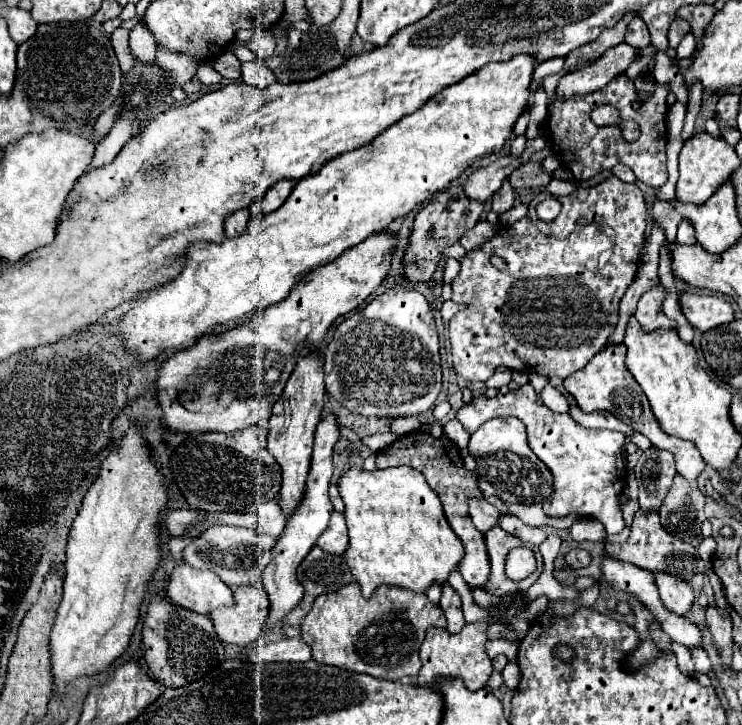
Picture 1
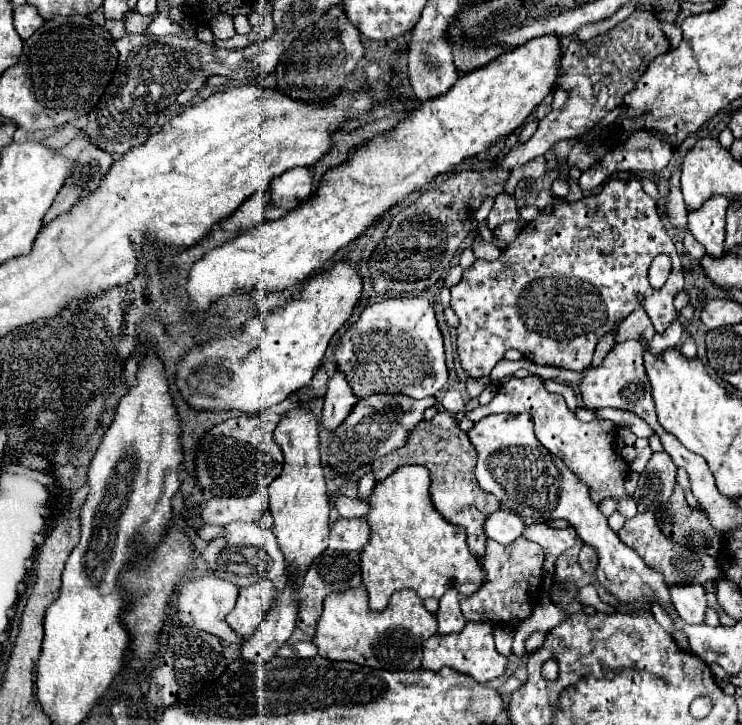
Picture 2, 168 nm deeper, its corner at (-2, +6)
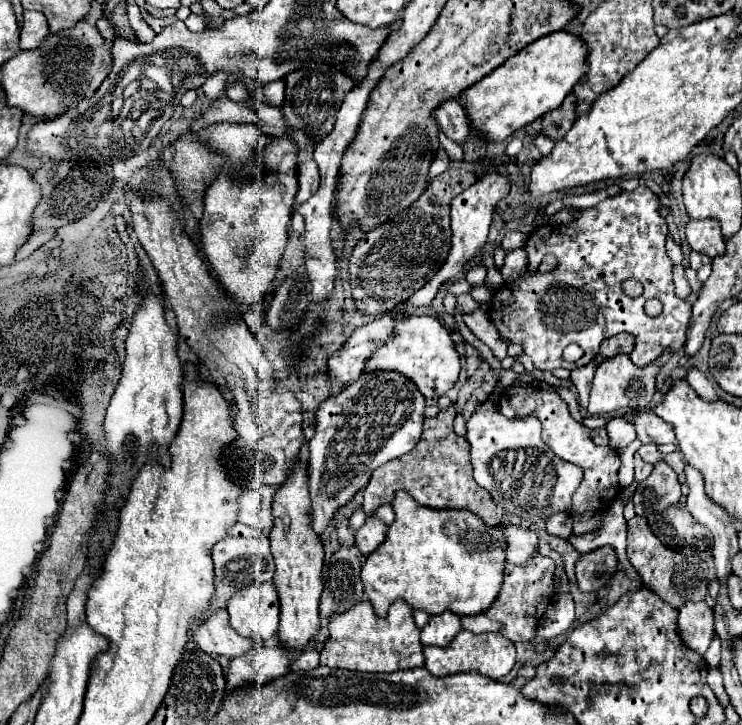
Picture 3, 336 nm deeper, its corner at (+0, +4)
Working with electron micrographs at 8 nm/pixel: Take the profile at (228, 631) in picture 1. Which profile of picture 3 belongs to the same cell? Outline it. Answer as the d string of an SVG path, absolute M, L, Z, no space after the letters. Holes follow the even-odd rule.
M254 583L240 589L228 601L230 625L254 643L264 643L278 629L278 593L274 583Z

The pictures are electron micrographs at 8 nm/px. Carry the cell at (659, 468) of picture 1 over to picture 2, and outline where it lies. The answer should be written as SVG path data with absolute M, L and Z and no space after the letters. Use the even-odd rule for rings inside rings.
M666 451L652 453L648 465L640 473L638 487L634 493L634 501L638 503L638 511L656 509L668 501L672 489L676 485L676 465L666 455Z

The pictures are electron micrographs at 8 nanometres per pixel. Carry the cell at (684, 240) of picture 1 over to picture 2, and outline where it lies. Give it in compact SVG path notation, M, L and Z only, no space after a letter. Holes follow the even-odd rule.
M686 231L686 233L684 233L684 249L686 249L694 259L698 259L698 261L706 255L706 251L704 251L702 243L698 243L698 241L690 235L690 231Z

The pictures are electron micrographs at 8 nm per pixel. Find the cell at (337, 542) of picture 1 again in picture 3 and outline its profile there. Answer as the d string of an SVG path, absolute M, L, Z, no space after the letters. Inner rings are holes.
M370 517L366 519L364 527L360 527L356 531L356 547L368 555L372 553L376 547L380 547L384 543L384 537L386 537L386 531L388 531L388 525L378 519L378 517Z

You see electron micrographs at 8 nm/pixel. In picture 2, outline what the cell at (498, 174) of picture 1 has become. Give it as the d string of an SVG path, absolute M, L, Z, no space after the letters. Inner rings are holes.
M632 13L628 19L618 23L612 31L598 35L588 43L572 41L560 61L562 73L558 75L558 85L570 91L570 99L562 109L552 111L538 123L538 129L528 143L522 143L516 149L508 151L502 159L494 161L492 167L502 167L506 171L512 171L514 167L522 167L528 161L544 155L554 143L590 131L596 123L600 123L600 119L608 111L612 111L624 101L624 95L634 89L636 81L642 77L650 61L666 53L668 47L670 43L666 41L660 23L650 13Z

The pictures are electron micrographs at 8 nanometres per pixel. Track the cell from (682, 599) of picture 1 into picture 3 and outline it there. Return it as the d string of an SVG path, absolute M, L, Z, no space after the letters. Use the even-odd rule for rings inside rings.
M706 601L686 603L680 609L678 631L682 641L696 653L706 653L714 639L714 617L712 607Z

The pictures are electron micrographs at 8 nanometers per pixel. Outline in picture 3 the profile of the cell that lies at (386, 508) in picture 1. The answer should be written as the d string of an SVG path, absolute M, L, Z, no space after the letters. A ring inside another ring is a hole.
M402 491L396 493L392 507L396 513L396 521L390 525L386 541L366 557L360 573L364 593L374 605L376 615L386 617L388 607L396 599L404 599L412 609L422 609L430 615L452 611L460 617L472 617L488 611L492 601L496 601L500 585L504 581L502 571L506 559L502 527L488 527L480 515L474 515L466 509L428 509Z

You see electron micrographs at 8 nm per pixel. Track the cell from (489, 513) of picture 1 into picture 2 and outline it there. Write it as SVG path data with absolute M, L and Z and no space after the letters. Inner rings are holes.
M498 509L492 515L486 517L484 531L490 539L498 539L498 543L512 543L522 535L524 519L520 515L514 515L512 511Z

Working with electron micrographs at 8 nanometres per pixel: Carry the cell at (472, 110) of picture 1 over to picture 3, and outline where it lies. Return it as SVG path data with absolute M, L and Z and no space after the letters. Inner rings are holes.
M556 31L532 45L526 45L520 53L512 55L504 65L460 95L470 129L478 129L478 133L488 141L502 141L516 129L560 107L564 97L574 89L580 77L584 77L584 71L588 71L586 57L588 47L582 37L568 31Z

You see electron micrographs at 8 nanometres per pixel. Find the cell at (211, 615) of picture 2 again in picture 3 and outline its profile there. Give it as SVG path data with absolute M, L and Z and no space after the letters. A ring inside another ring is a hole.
M216 611L208 621L194 629L194 641L208 655L224 655L228 659L240 657L256 647L250 639L238 635L230 623L226 611Z

